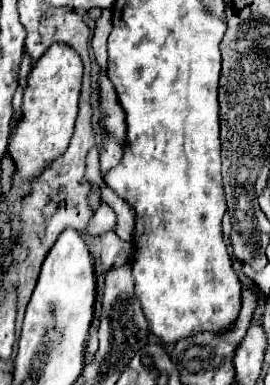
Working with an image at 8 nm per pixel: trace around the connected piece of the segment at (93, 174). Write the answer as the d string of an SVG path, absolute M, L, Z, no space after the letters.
M93 148L89 152L89 156L87 156L87 172L85 172L85 178L91 184L97 184L97 186L103 184L103 178L101 178L101 172L99 172L99 154L97 154L97 148Z

